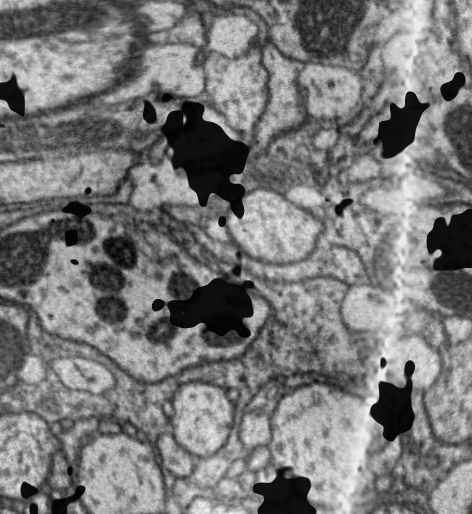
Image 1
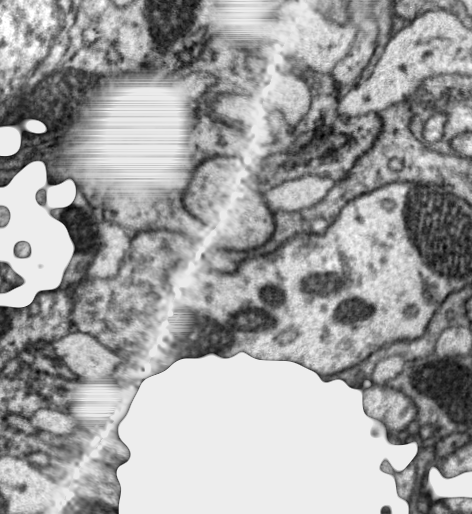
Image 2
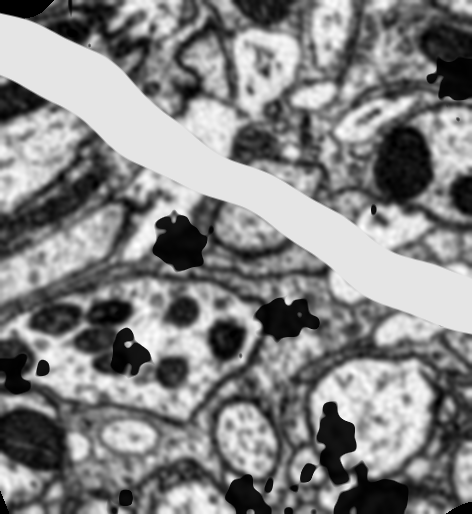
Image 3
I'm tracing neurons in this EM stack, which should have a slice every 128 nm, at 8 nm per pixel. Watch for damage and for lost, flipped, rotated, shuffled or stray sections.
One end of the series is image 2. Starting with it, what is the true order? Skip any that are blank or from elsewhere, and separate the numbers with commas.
2, 1, 3

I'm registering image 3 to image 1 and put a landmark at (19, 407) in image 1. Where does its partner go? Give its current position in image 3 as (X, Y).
(80, 486)

